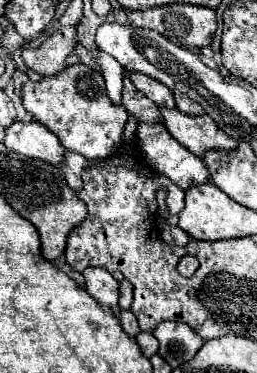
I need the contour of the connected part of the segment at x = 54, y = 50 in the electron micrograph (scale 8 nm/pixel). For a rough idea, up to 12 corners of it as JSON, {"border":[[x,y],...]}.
{"border":[[60,27],[36,51],[20,49],[28,69],[56,75],[76,43],[76,27]]}

